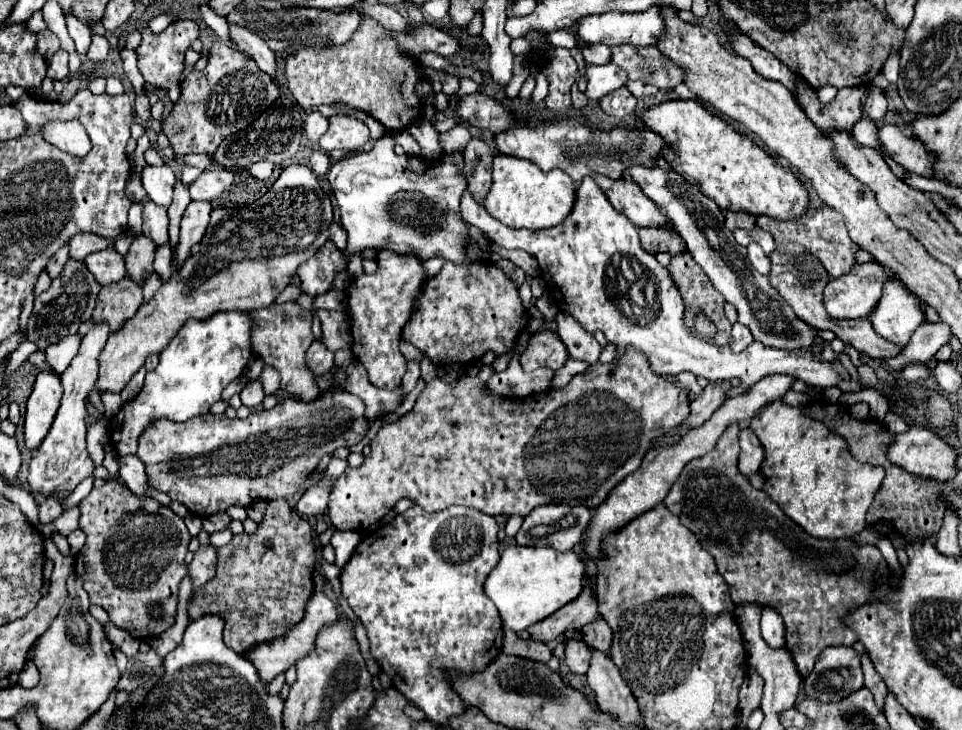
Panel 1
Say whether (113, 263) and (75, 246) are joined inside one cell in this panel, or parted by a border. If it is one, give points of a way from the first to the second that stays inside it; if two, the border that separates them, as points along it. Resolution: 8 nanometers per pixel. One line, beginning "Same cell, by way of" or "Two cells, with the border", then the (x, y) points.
Two cells, with the border (83, 262), (83, 260), (86, 259), (88, 255), (91, 255), (92, 253), (98, 251), (103, 251), (104, 249), (109, 248), (109, 246)

